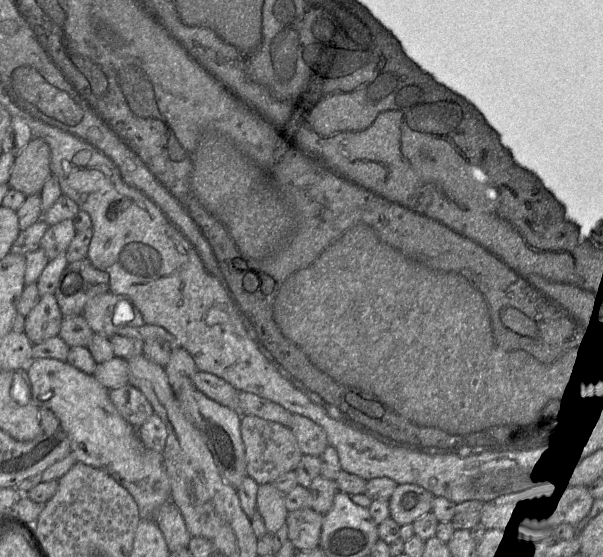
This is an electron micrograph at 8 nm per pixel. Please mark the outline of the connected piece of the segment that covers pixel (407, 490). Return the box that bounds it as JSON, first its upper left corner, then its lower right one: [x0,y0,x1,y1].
[389,484,434,526]

